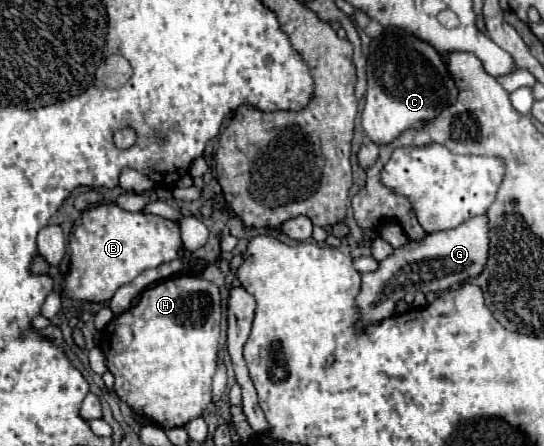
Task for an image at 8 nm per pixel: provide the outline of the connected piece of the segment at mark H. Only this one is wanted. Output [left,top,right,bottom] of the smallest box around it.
[100,276,220,428]

